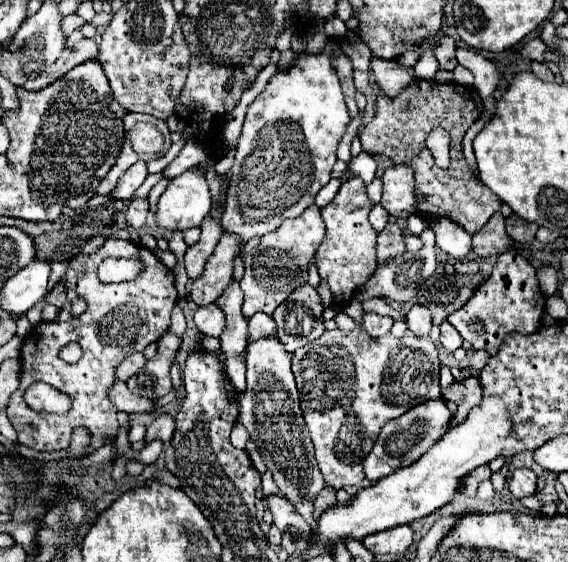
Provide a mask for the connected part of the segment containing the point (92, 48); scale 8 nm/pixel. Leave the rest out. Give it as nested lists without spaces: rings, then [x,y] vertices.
[[[83,38],[75,46],[65,48],[63,54],[61,54],[61,58],[57,62],[53,62],[53,66],[49,66],[49,70],[45,70],[45,74],[39,74],[37,78],[25,82],[25,88],[27,90],[41,90],[41,88],[53,84],[63,74],[67,74],[77,64],[81,64],[81,62],[85,62],[89,58],[97,58],[97,52],[99,52],[97,42],[89,40],[89,38]]]

